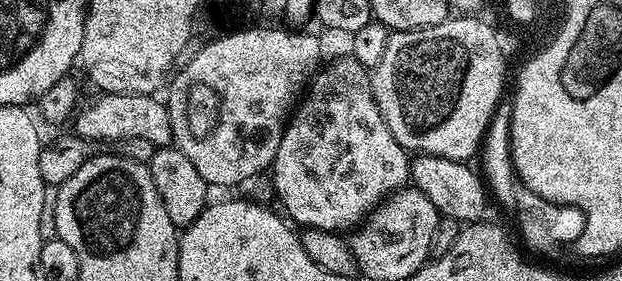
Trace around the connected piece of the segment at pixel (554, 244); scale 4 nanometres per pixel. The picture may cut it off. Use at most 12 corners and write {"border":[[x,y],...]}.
{"border":[[502,98],[478,160],[491,199],[523,247],[548,256],[580,237],[586,217],[551,204],[512,164],[512,101]]}

